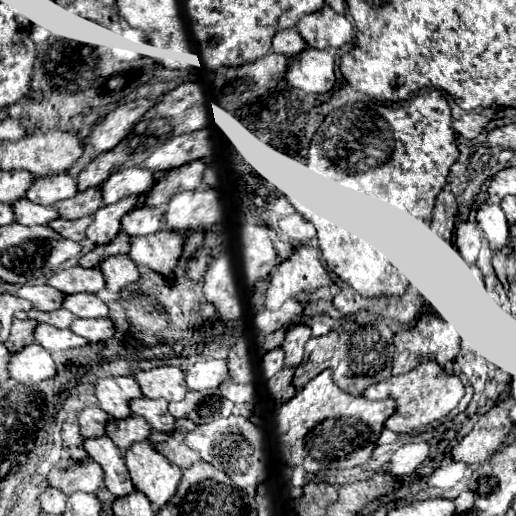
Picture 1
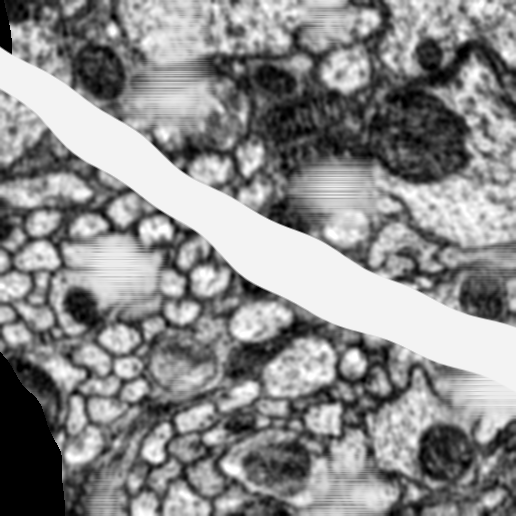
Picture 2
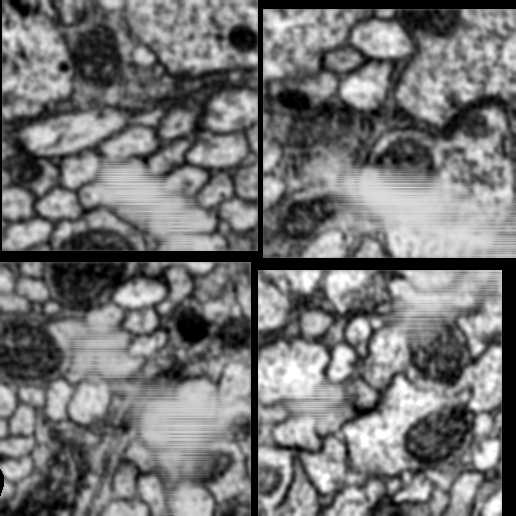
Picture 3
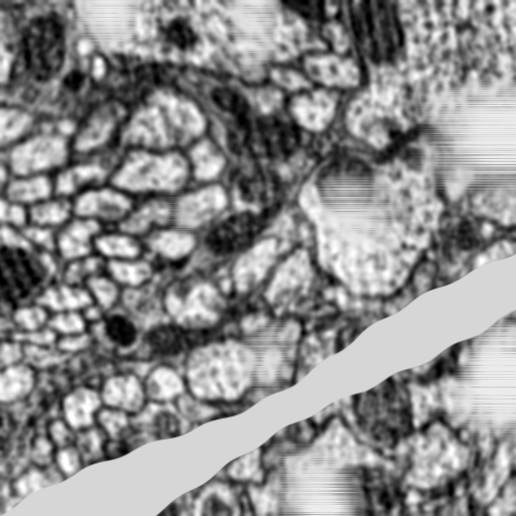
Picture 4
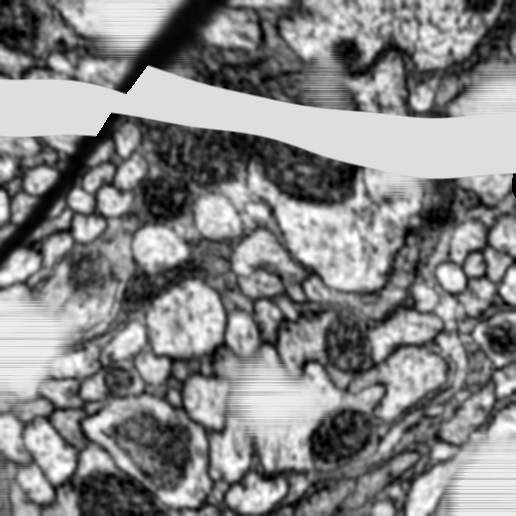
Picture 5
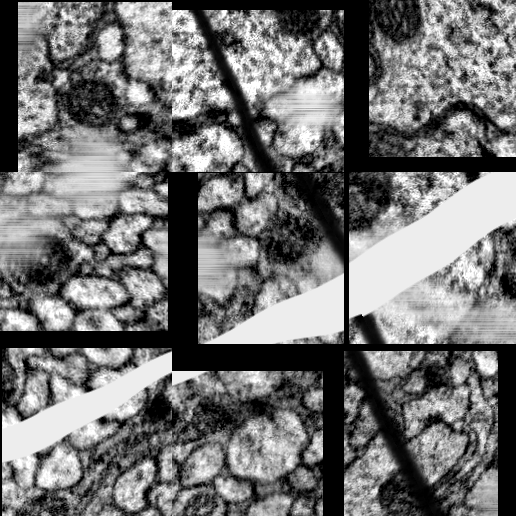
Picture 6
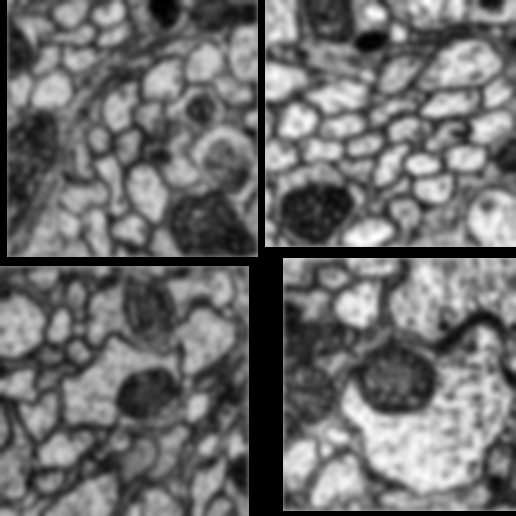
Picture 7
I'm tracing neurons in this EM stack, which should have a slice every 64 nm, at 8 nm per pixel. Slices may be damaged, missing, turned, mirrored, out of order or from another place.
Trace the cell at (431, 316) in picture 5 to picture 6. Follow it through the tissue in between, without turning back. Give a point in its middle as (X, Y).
(439, 403)

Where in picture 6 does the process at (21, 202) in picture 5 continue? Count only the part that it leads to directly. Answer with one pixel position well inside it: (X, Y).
(41, 205)

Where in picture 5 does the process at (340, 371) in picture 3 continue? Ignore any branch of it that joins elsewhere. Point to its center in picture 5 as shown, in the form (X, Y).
(244, 335)

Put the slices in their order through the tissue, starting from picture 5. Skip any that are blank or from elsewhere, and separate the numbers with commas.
5, 2, 1, 6, 7, 4, 3

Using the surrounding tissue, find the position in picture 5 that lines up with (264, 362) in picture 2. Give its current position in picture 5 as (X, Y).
(154, 302)

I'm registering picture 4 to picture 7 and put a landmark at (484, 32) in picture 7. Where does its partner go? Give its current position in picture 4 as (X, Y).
(172, 73)

